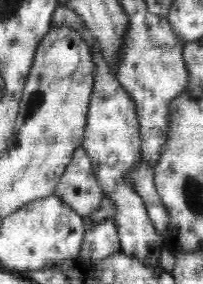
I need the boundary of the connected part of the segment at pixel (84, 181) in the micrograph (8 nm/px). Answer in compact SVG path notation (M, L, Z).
M79 146L75 151L66 171L61 175L54 195L73 208L73 211L84 219L87 231L95 227L89 220L89 215L97 211L98 205L105 197L103 190L93 174L93 165L89 156Z

